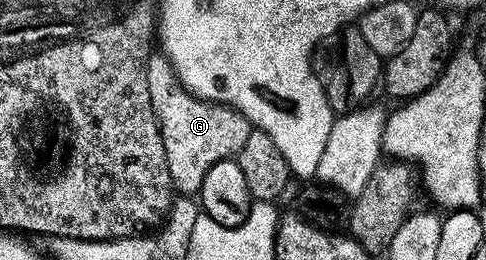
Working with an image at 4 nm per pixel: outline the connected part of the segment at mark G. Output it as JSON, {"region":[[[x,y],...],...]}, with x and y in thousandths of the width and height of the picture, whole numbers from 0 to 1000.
{"region":[[[317,200],[298,238],[298,269],[302,335],[311,350],[311,412],[331,481],[335,581],[344,581],[344,658],[352,658],[358,731],[372,750],[412,746],[426,658],[434,658],[442,627],[486,608],[523,492],[490,419],[387,358],[337,204]]]}

